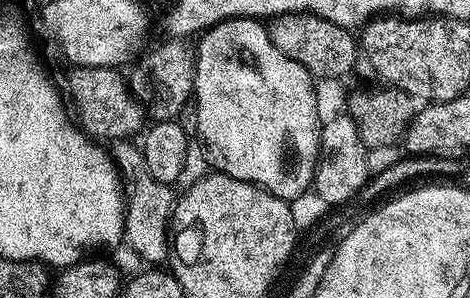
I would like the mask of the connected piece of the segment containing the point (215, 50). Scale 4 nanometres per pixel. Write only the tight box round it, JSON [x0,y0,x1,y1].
[193,18,321,200]

